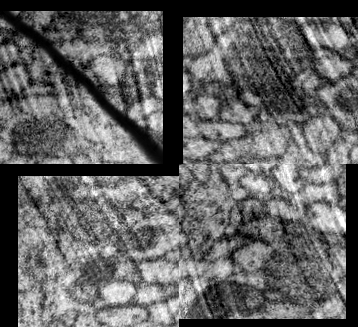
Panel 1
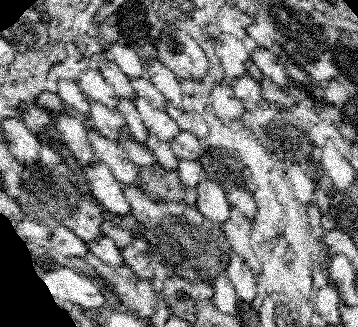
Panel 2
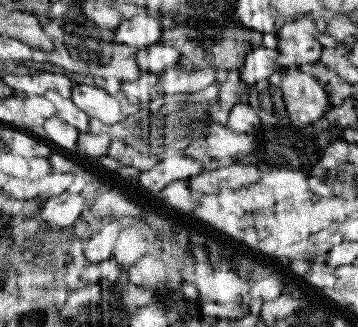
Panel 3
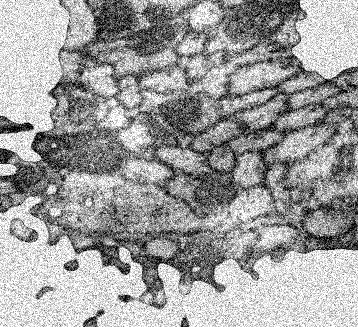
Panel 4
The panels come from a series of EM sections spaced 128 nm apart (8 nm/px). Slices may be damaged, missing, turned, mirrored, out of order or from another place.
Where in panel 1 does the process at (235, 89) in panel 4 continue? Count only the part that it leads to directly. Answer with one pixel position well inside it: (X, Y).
(318, 218)

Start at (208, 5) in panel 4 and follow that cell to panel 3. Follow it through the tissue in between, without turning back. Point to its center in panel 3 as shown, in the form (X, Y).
(140, 32)

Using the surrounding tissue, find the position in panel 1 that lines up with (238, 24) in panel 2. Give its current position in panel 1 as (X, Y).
(152, 182)

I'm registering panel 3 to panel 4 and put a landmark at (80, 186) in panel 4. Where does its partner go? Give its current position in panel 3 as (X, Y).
(280, 194)

